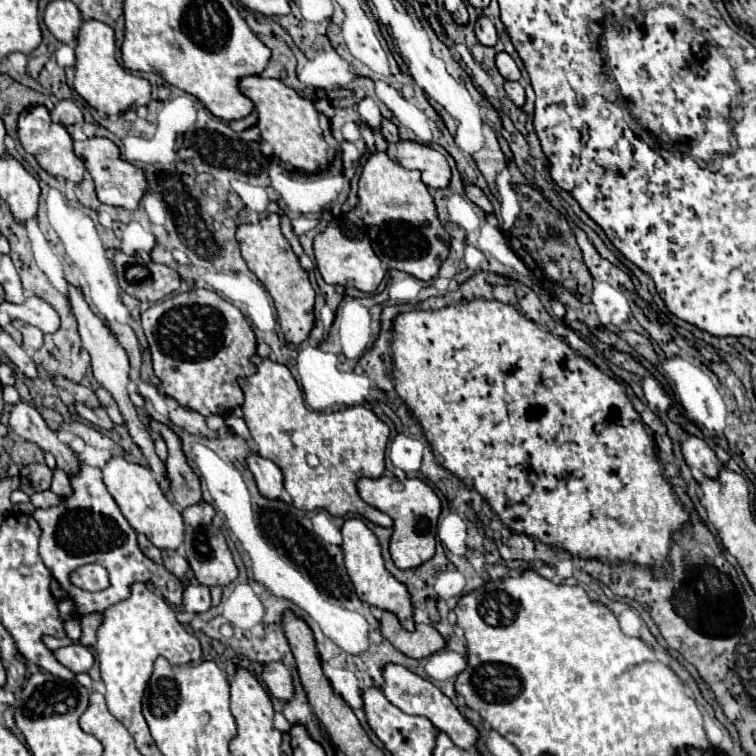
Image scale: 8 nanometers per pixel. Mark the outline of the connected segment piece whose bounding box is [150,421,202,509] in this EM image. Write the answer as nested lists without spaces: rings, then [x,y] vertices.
[[[150,421],[152,429],[156,433],[160,433],[164,437],[164,441],[168,443],[168,459],[166,459],[166,467],[170,465],[170,481],[172,481],[172,497],[174,501],[186,509],[194,503],[202,501],[202,491],[200,491],[200,481],[196,477],[196,473],[192,471],[192,467],[186,463],[186,457],[182,453],[182,445],[178,435],[168,429],[166,425],[158,423],[158,421]]]

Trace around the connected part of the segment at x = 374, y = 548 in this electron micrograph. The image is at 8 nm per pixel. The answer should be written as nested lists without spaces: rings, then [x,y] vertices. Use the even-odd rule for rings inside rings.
[[[346,519],[340,531],[342,531],[342,539],[344,539],[342,541],[344,565],[346,565],[350,581],[354,583],[358,599],[366,601],[374,607],[380,607],[384,611],[394,613],[398,617],[398,621],[402,623],[402,627],[406,631],[412,631],[414,619],[412,619],[412,603],[410,603],[408,589],[386,571],[384,561],[382,561],[382,553],[380,553],[380,543],[378,543],[376,535],[366,527],[366,523],[362,519]]]

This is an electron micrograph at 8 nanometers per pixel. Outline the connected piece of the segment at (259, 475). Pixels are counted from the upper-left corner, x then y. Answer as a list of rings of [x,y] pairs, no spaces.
[[[250,453],[246,457],[246,463],[248,463],[248,469],[252,471],[252,475],[256,479],[258,491],[268,499],[278,499],[282,489],[284,489],[280,467],[276,463],[272,463],[270,459],[260,457],[258,453]]]

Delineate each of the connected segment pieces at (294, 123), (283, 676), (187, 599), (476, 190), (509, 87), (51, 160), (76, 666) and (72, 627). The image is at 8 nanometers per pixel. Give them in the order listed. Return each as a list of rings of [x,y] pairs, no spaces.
[[[258,75],[242,77],[240,91],[252,99],[258,111],[258,129],[264,142],[272,145],[273,154],[294,169],[304,169],[308,173],[316,171],[320,163],[326,161],[326,143],[318,121],[318,111],[312,101],[300,97],[294,89],[286,87],[278,79],[264,79]]]
[[[268,663],[262,671],[262,681],[276,699],[288,701],[294,695],[292,687],[292,675],[290,669],[284,663]]]
[[[188,583],[184,587],[184,597],[182,597],[182,607],[188,613],[204,613],[212,607],[210,603],[210,589],[198,583]]]
[[[464,183],[464,191],[466,191],[466,197],[468,197],[472,203],[476,203],[478,207],[482,207],[482,211],[492,213],[492,205],[490,205],[488,197],[482,193],[482,189],[480,189],[480,187],[470,185],[470,183]]]
[[[506,81],[504,91],[506,91],[506,95],[510,97],[510,101],[512,101],[516,107],[522,107],[522,105],[524,105],[526,95],[524,95],[524,89],[522,89],[520,83],[516,83],[516,81]]]
[[[38,105],[38,107],[32,107],[32,109],[28,109],[20,115],[20,119],[18,119],[18,137],[20,137],[20,145],[30,155],[34,155],[38,165],[46,173],[50,173],[52,177],[64,177],[66,181],[72,181],[72,183],[80,183],[84,179],[86,167],[72,151],[72,139],[70,139],[66,127],[54,123],[50,119],[50,113],[48,113],[46,107]]]
[[[72,643],[68,647],[56,649],[54,657],[58,659],[58,663],[62,663],[64,667],[68,667],[74,673],[88,673],[88,669],[94,663],[94,657],[92,657],[90,649],[80,645],[80,643]]]
[[[70,618],[70,620],[67,620],[64,622],[64,629],[66,632],[66,635],[72,639],[72,641],[76,642],[79,641],[81,637],[81,625],[80,620],[78,618]]]

